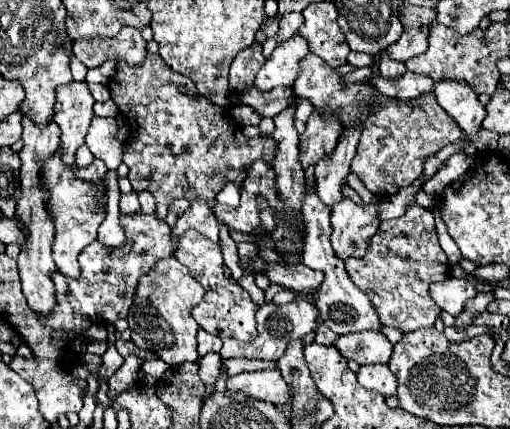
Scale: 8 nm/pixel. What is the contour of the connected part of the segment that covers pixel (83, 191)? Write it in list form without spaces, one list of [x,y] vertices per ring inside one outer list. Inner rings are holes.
[[[59,151],[51,159],[47,159],[47,163],[43,163],[43,179],[51,191],[51,213],[57,219],[55,241],[53,241],[55,265],[63,275],[79,279],[81,269],[79,269],[77,257],[87,245],[91,245],[97,239],[97,229],[99,229],[101,221],[105,219],[105,213],[93,201],[93,195],[95,195],[95,191],[105,191],[105,187],[87,183],[87,181],[79,181],[75,177],[75,169],[77,169],[77,165],[63,167],[63,161],[59,159]]]

